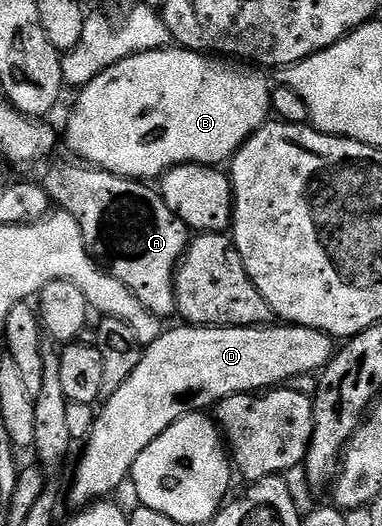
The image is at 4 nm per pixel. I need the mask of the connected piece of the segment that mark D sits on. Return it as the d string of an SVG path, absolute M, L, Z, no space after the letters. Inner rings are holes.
M182 323L179 326L179 329L167 328L151 345L143 348L140 363L136 363L136 371L132 371L132 375L128 375L128 379L124 379L124 383L120 383L119 390L105 398L106 406L102 410L101 408L97 410L94 425L91 427L89 436L84 441L86 450L83 451L82 458L78 461L78 470L74 473L74 486L70 489L70 501L74 505L78 505L74 507L89 507L103 499L109 498L111 496L109 493L114 493L122 484L127 484L130 472L140 455L140 451L144 451L144 447L148 447L148 443L152 443L160 435L164 435L164 431L168 431L168 427L172 427L172 423L176 423L176 419L180 419L185 413L209 410L209 405L210 408L217 406L218 402L225 399L225 397L231 397L237 393L257 393L281 386L283 383L293 382L290 381L293 377L302 377L305 373L315 372L314 374L317 374L325 369L326 364L330 362L330 358L336 352L335 338L329 337L328 334L322 333L318 329L309 329L303 325L282 323L279 324L279 329L274 326L274 323L264 325L226 325L225 327L199 327Z

